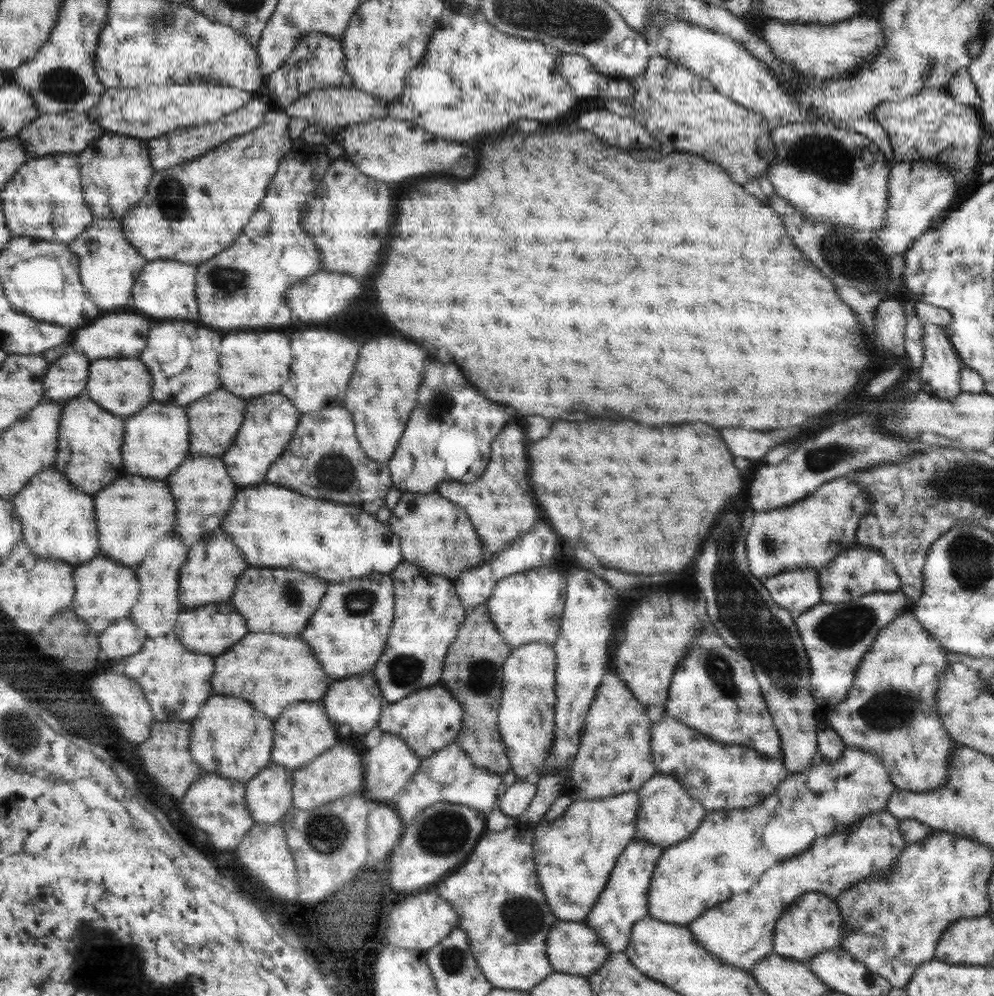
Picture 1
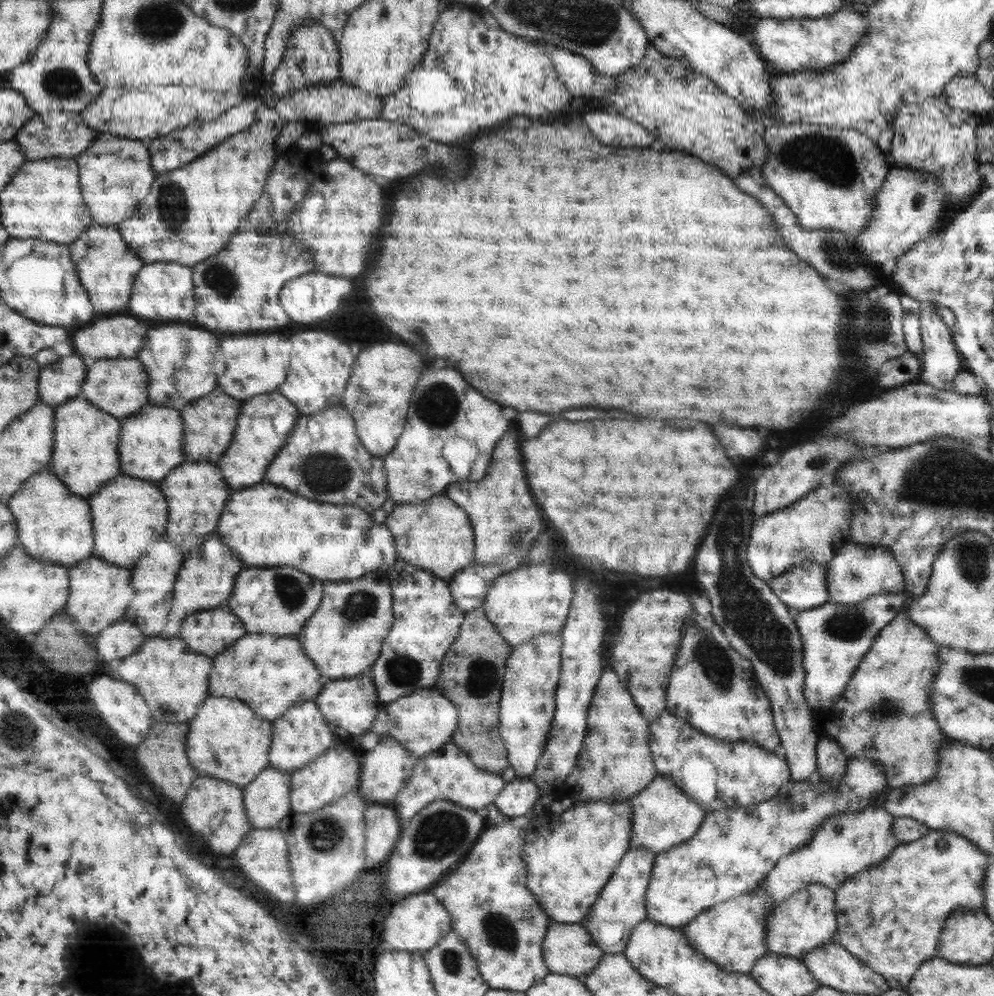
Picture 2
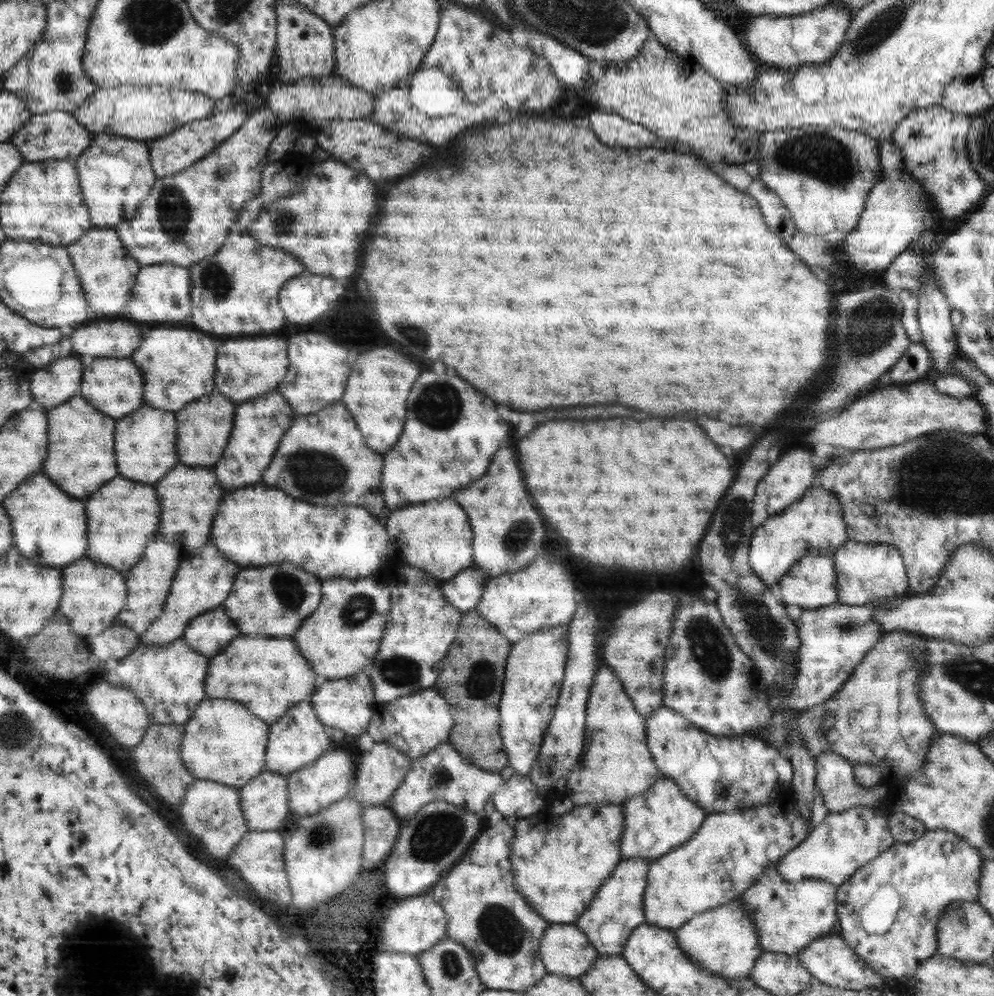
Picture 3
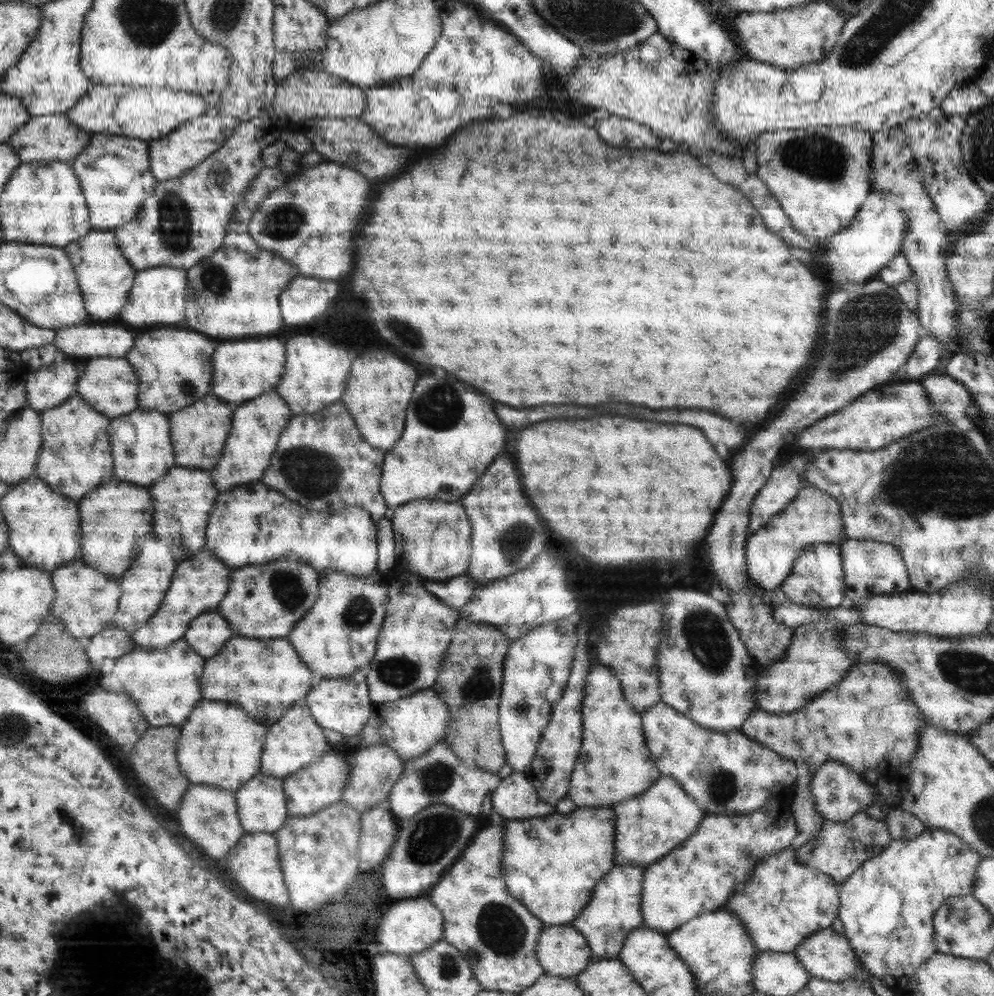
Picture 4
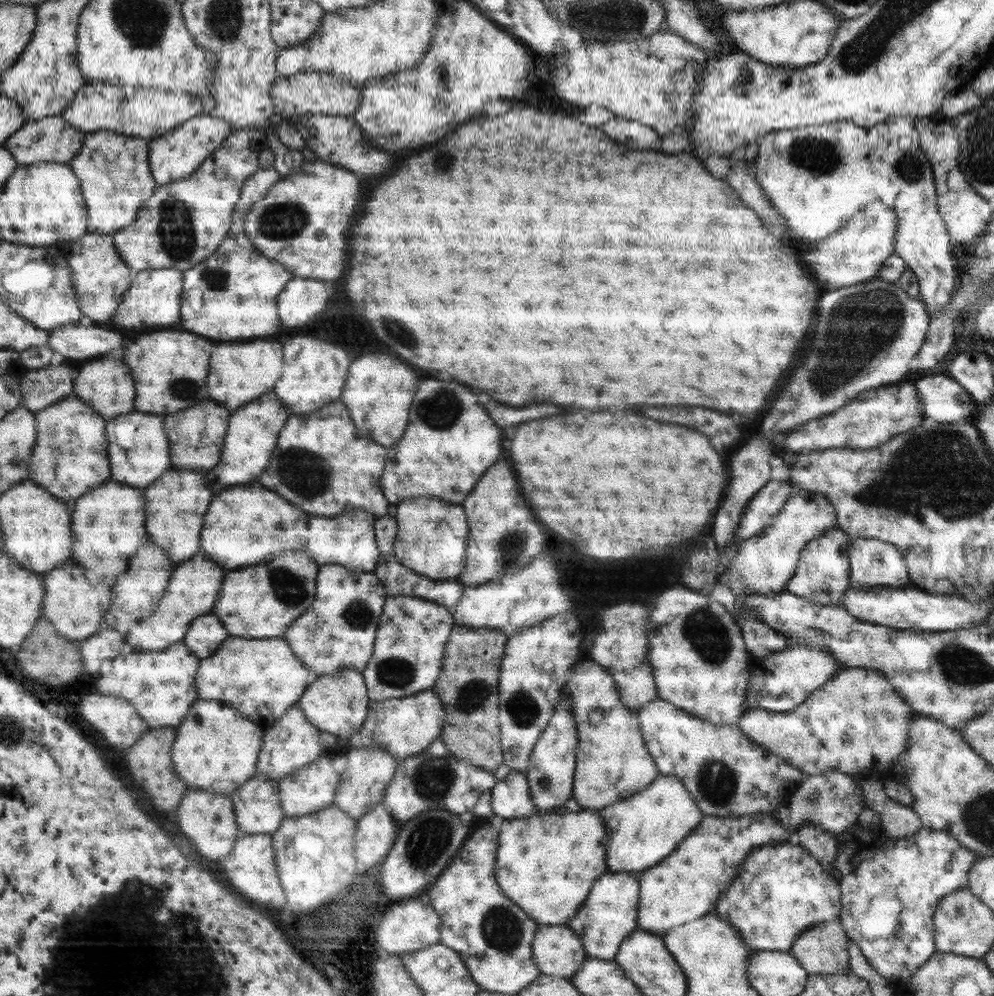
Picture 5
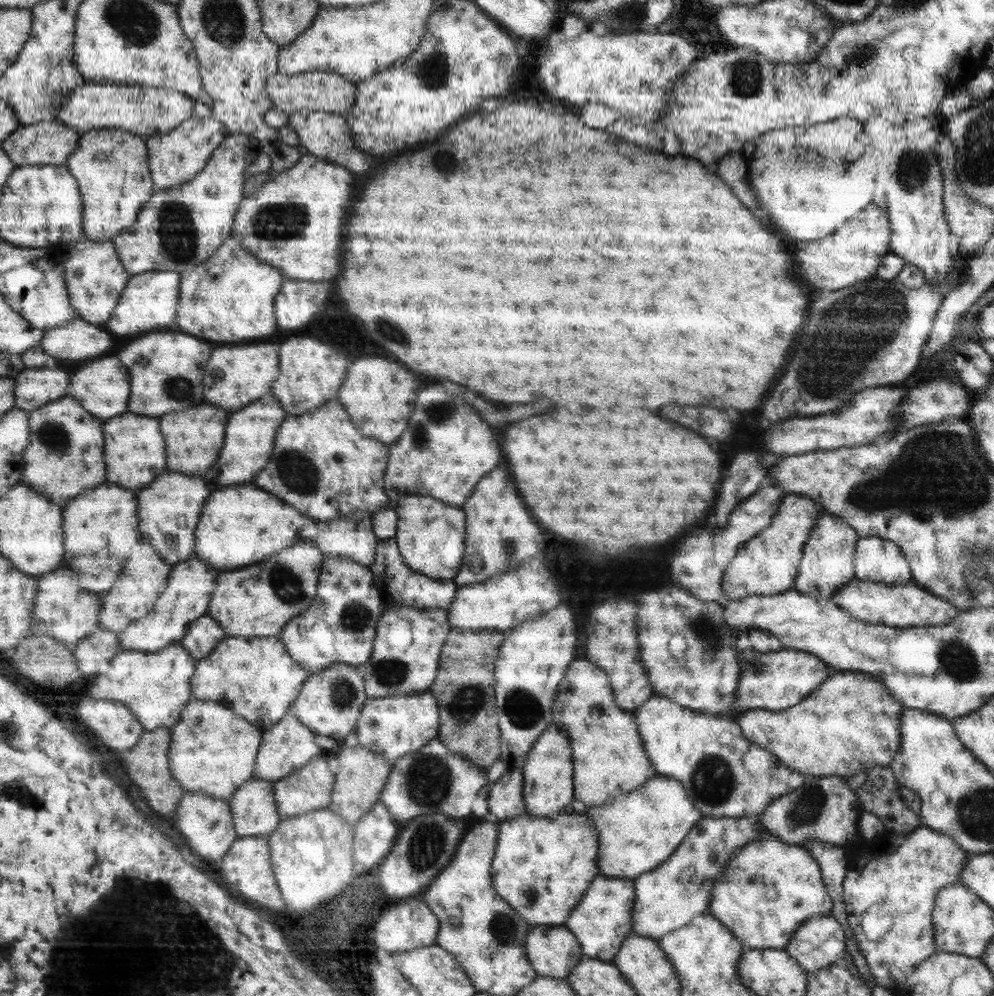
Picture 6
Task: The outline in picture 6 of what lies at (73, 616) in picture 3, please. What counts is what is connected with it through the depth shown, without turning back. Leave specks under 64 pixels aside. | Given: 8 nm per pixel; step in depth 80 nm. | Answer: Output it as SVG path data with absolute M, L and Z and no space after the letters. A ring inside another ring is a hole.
M65 565L55 572L44 572L36 580L37 592L33 601L31 616L41 624L41 629L55 640L65 643L72 651L75 645L97 626L97 614L101 610L103 596L93 594L78 585L78 576Z

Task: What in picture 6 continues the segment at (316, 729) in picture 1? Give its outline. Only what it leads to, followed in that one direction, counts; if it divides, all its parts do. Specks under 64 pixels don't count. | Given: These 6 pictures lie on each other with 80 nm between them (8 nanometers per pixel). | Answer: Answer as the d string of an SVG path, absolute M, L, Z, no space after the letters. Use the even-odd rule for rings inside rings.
M287 711L275 724L262 731L261 740L256 752L252 778L266 781L276 781L284 778L296 768L301 768L313 757L321 756L322 749L313 743L315 734L306 729L295 718L291 711Z

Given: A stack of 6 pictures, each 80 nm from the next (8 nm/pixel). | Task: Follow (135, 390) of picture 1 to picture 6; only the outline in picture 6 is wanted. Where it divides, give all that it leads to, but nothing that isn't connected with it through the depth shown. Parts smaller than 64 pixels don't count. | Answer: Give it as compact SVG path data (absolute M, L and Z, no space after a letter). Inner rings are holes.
M102 356L97 358L95 362L89 362L81 368L77 368L75 372L71 372L67 385L66 394L73 400L76 400L89 415L93 415L102 422L111 416L121 415L125 412L128 394L130 393L129 384L127 384L127 372L125 368L117 362L117 358L113 356Z

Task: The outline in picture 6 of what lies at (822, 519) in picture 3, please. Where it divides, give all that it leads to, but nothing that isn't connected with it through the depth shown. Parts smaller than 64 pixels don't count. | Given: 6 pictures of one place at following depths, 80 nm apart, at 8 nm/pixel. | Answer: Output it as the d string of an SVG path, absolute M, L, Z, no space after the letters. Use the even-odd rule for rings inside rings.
M782 495L770 523L753 538L741 543L734 558L725 567L721 588L729 601L739 600L745 595L771 596L792 588L802 555L802 544L805 544L809 531L820 517L820 508L820 504L803 495Z

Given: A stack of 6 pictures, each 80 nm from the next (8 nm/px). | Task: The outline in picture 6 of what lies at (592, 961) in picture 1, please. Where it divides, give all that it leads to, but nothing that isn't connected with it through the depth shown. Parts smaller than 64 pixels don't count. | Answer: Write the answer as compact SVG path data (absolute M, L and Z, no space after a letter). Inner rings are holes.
M563 925L531 926L524 951L537 975L558 979L565 979L583 956L577 939Z

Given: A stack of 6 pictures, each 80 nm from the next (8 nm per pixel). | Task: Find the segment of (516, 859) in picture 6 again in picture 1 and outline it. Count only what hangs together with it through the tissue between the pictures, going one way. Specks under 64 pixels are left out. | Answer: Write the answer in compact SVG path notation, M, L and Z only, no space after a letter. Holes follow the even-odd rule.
M636 791L602 799L575 798L555 820L530 826L537 880L556 920L583 922L605 888L619 854L634 839L637 799Z

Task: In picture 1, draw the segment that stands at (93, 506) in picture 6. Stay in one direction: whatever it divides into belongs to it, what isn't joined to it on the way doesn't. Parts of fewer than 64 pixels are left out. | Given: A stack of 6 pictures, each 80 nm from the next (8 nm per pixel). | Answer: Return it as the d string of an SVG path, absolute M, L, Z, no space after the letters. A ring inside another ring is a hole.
M125 473L113 484L93 494L94 515L99 556L115 560L123 566L137 564L150 550L152 544L161 540L173 528L175 507L169 488L163 480Z

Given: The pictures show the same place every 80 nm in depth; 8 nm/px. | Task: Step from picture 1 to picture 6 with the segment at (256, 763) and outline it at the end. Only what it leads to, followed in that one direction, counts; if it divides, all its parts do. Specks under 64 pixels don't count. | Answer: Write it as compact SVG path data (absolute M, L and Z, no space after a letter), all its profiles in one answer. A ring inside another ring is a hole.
M189 699L182 708L178 720L177 724L169 728L171 744L167 751L167 760L172 777L189 792L203 792L214 799L227 801L237 787L252 778L262 731L255 730L252 724L247 724L245 719L218 702L203 699Z

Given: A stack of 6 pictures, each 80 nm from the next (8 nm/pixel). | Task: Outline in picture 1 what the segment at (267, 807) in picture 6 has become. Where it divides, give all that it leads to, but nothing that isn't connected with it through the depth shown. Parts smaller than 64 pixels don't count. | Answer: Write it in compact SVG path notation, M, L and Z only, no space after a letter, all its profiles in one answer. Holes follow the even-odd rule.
M269 762L253 778L244 783L245 806L257 824L279 824L280 818L292 807L292 771Z

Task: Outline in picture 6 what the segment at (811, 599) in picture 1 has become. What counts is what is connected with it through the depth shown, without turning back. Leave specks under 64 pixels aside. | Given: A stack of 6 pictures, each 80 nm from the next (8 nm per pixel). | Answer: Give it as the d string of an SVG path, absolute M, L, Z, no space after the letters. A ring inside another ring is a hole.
M820 508L820 517L802 544L792 588L815 600L830 600L841 585L854 578L852 556L857 533L845 521Z

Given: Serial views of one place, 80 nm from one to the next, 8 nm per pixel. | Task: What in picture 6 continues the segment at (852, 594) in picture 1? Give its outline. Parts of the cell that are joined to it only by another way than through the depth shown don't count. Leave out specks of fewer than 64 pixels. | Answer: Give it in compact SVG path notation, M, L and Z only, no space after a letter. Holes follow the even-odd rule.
M877 536L858 537L852 556L854 578L891 585L911 583L900 548Z

